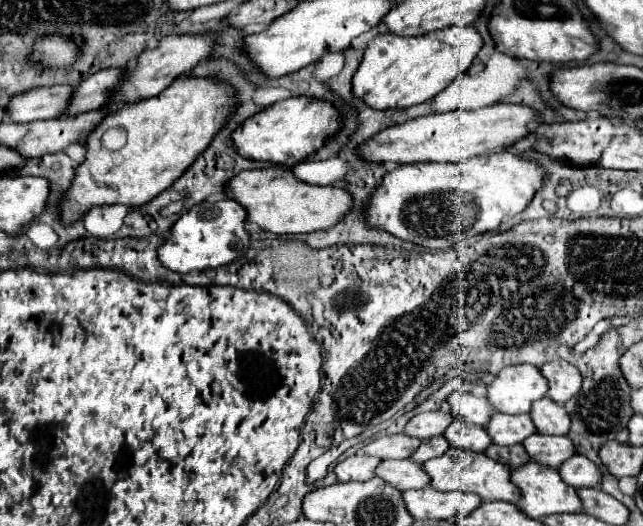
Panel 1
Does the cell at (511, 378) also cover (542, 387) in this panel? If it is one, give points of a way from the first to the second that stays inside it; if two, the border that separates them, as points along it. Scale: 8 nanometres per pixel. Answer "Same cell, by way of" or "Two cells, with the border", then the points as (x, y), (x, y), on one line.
Same cell, by way of (529, 392)

